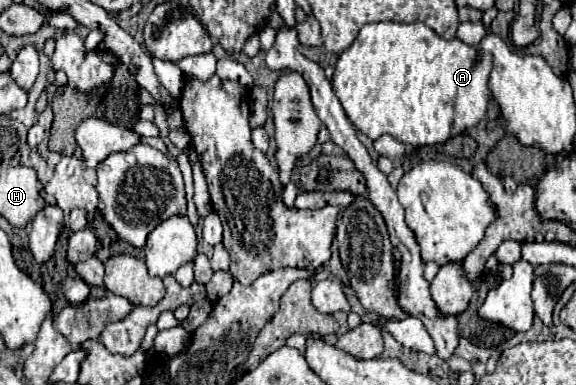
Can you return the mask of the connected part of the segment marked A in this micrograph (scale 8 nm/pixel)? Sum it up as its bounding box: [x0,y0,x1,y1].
[332,23,492,147]

